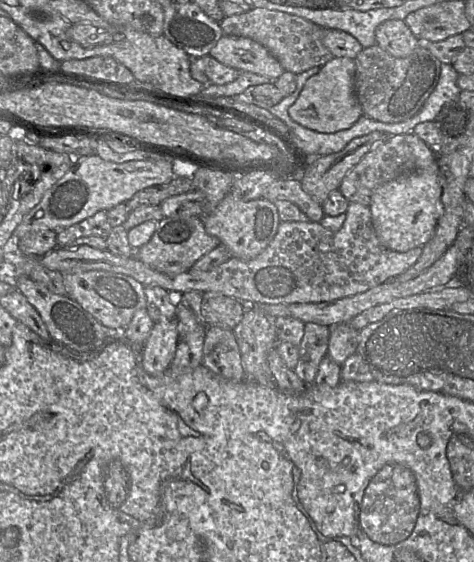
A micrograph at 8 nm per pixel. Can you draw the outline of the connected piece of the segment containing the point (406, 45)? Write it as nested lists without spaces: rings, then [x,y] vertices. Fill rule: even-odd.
[[[387,20],[375,31],[376,44],[396,58],[409,56],[421,42],[413,35],[404,20]]]

